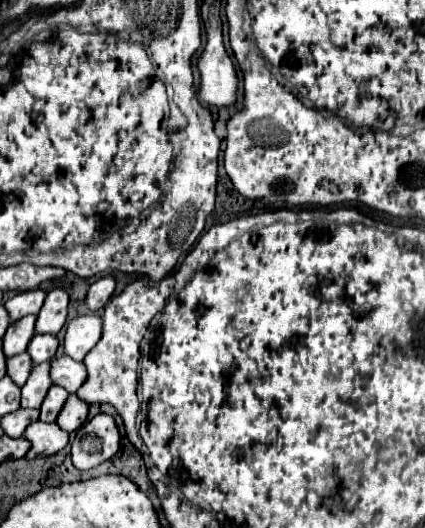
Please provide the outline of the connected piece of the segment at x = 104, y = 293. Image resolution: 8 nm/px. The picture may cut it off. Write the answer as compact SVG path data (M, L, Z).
M106 275L106 277L98 279L96 283L92 283L90 291L88 291L88 301L86 301L88 307L92 311L100 311L108 303L108 299L112 297L114 287L116 287L116 279L112 275Z

